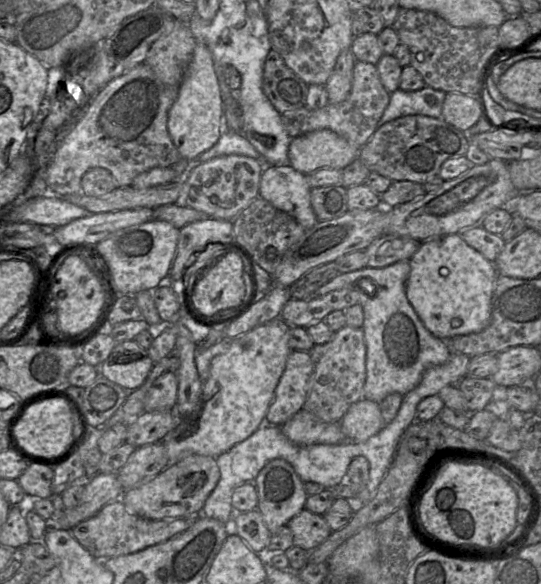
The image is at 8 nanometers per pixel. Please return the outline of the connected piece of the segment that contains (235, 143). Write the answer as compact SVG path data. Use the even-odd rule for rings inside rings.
M224 130L219 140L208 150L200 154L193 163L203 163L216 157L244 155L265 163L261 154L239 131Z

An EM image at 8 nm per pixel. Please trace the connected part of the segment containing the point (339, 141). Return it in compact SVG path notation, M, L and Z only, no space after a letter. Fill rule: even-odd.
M316 130L291 139L288 163L305 175L322 168L342 170L359 157L359 152L359 148L337 133Z

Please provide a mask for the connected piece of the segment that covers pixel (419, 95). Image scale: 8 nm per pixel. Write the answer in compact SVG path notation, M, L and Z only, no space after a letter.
M425 86L416 91L397 89L390 94L389 103L378 122L378 127L399 117L424 115L440 119L446 92Z

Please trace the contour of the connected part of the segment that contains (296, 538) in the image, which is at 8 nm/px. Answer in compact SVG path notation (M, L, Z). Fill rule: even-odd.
M303 509L292 518L287 527L293 536L293 544L306 552L321 545L332 533L323 516Z

